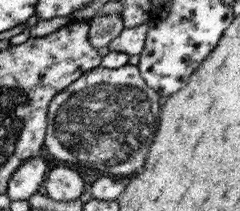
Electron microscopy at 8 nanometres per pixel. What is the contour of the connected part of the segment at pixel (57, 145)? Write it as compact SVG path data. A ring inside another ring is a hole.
M127 63L119 68L99 65L77 78L50 100L44 148L57 162L69 162L91 170L101 170L109 176L127 180L145 166L147 152L156 138L163 100L164 98L141 78L137 65Z

